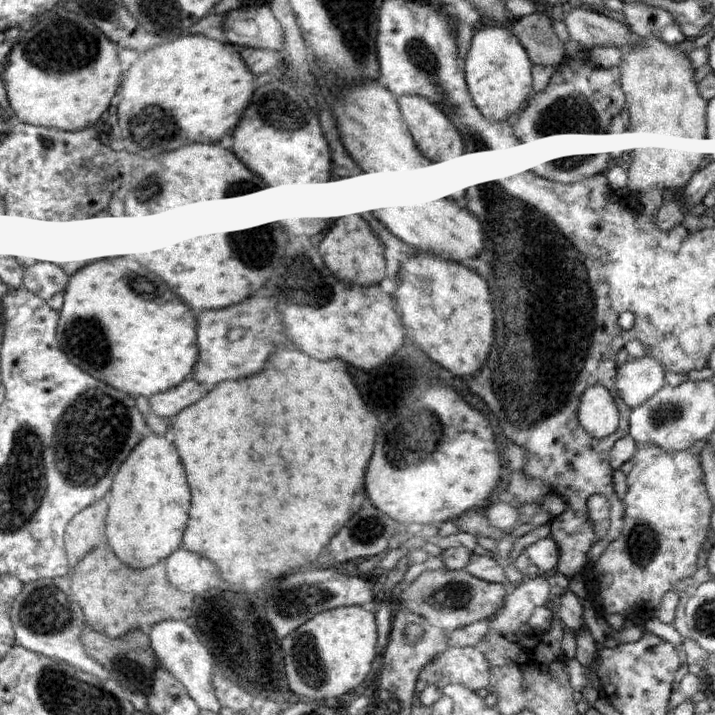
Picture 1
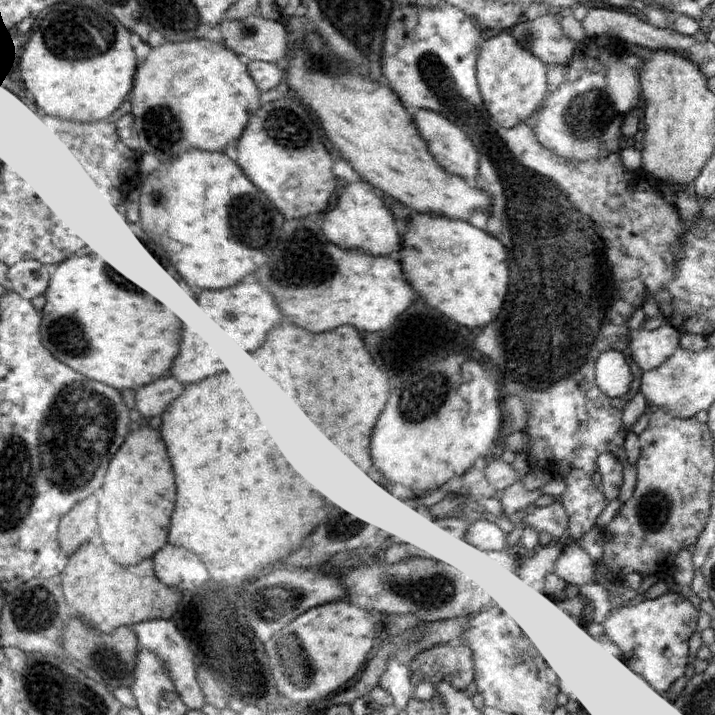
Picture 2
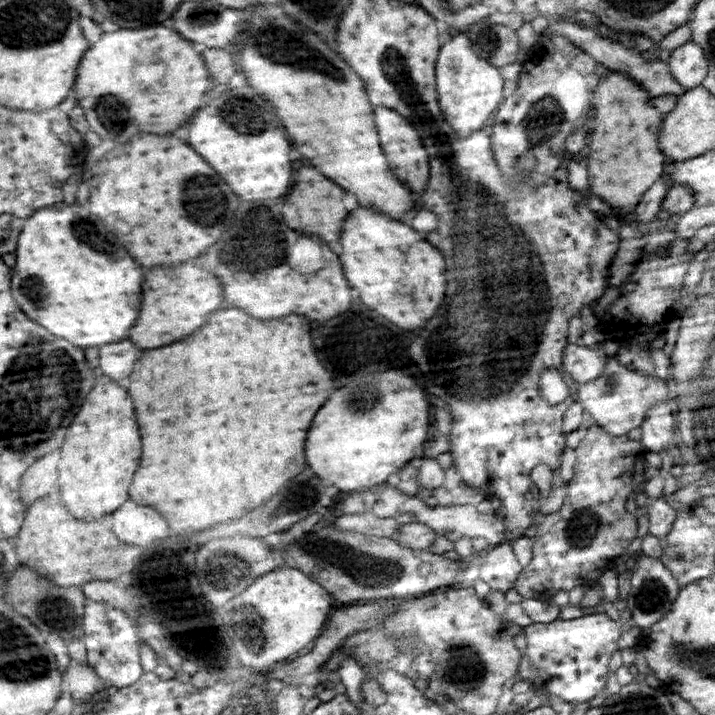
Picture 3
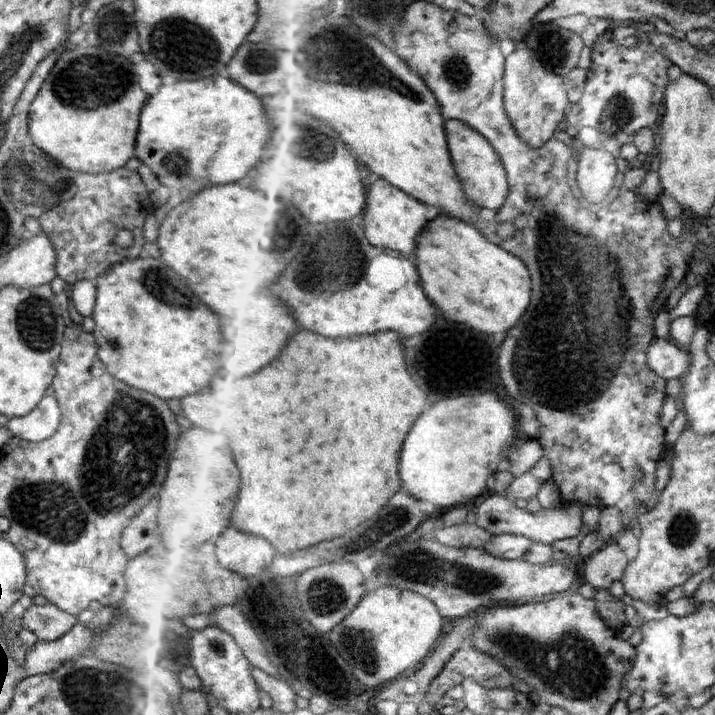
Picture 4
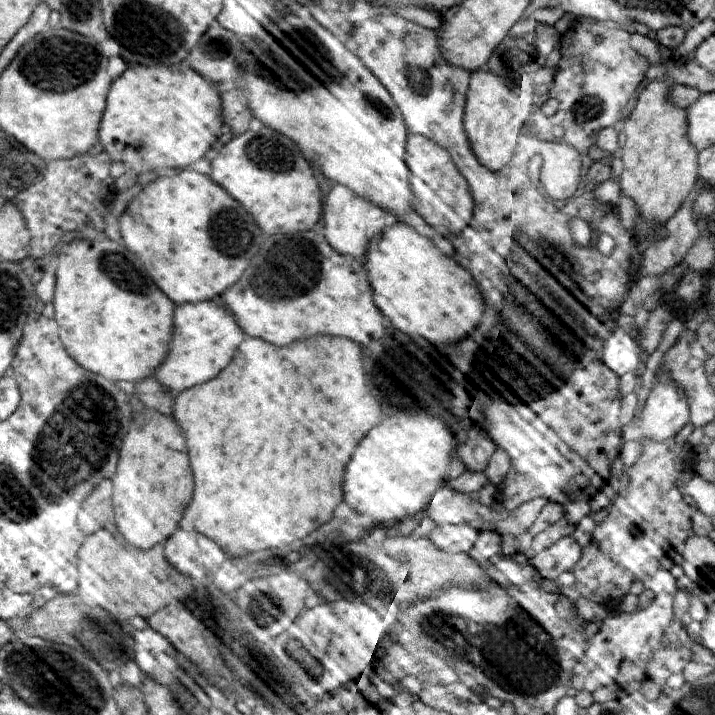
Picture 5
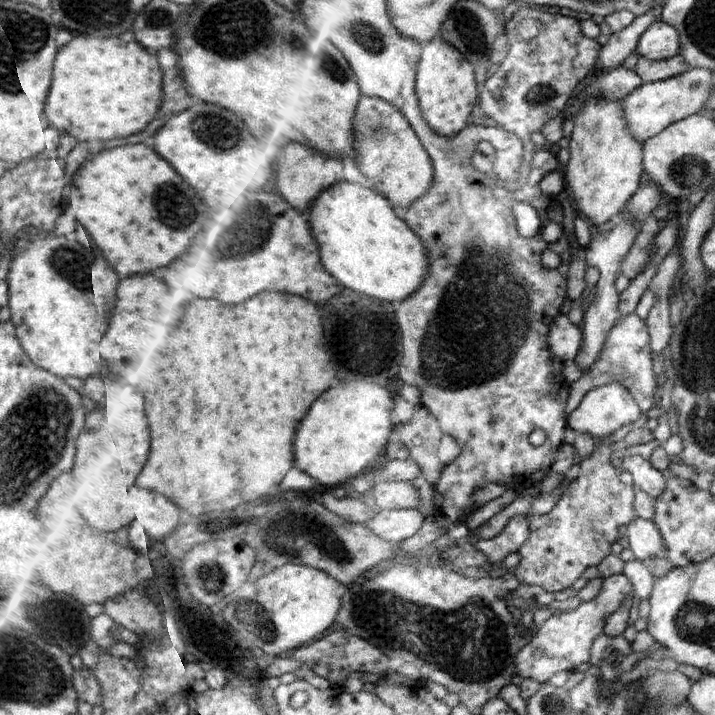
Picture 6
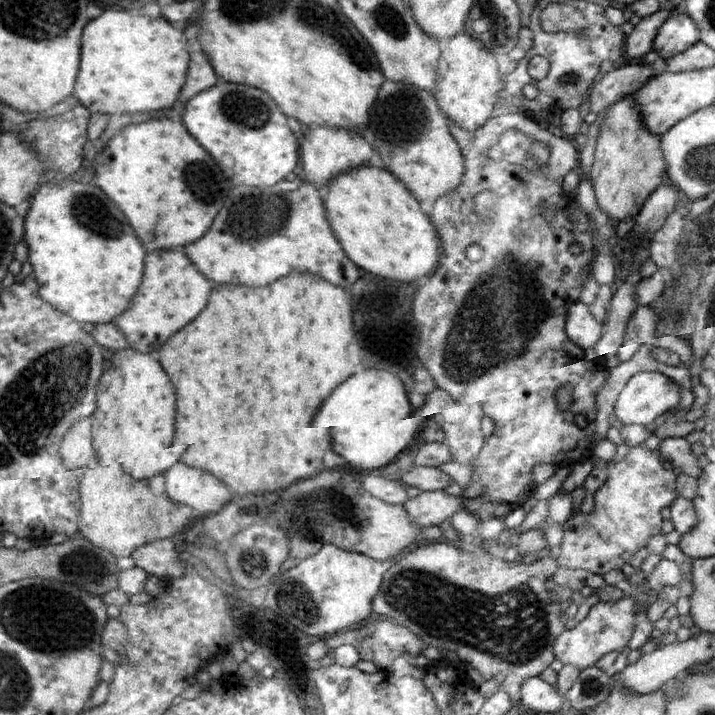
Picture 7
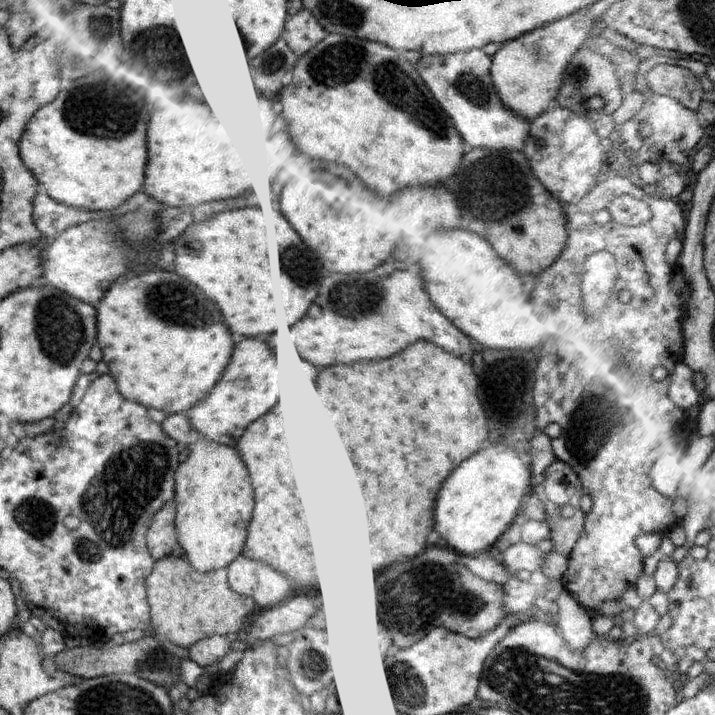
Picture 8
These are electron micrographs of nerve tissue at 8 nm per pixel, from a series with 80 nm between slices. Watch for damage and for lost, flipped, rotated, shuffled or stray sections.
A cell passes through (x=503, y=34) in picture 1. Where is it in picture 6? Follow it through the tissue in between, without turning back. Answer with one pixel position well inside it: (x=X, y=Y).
(x=446, y=89)

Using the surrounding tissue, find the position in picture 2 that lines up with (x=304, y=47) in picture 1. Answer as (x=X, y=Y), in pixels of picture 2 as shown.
(x=313, y=64)

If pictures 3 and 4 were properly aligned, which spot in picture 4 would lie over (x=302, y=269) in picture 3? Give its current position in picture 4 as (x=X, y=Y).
(x=385, y=288)

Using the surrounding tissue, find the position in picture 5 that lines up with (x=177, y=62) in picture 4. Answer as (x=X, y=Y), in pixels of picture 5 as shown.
(x=145, y=48)

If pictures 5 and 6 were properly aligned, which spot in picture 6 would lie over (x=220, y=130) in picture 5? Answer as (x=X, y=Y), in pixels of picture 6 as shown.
(x=167, y=102)

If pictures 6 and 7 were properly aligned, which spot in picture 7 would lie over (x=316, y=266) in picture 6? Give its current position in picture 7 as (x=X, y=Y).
(x=340, y=253)

